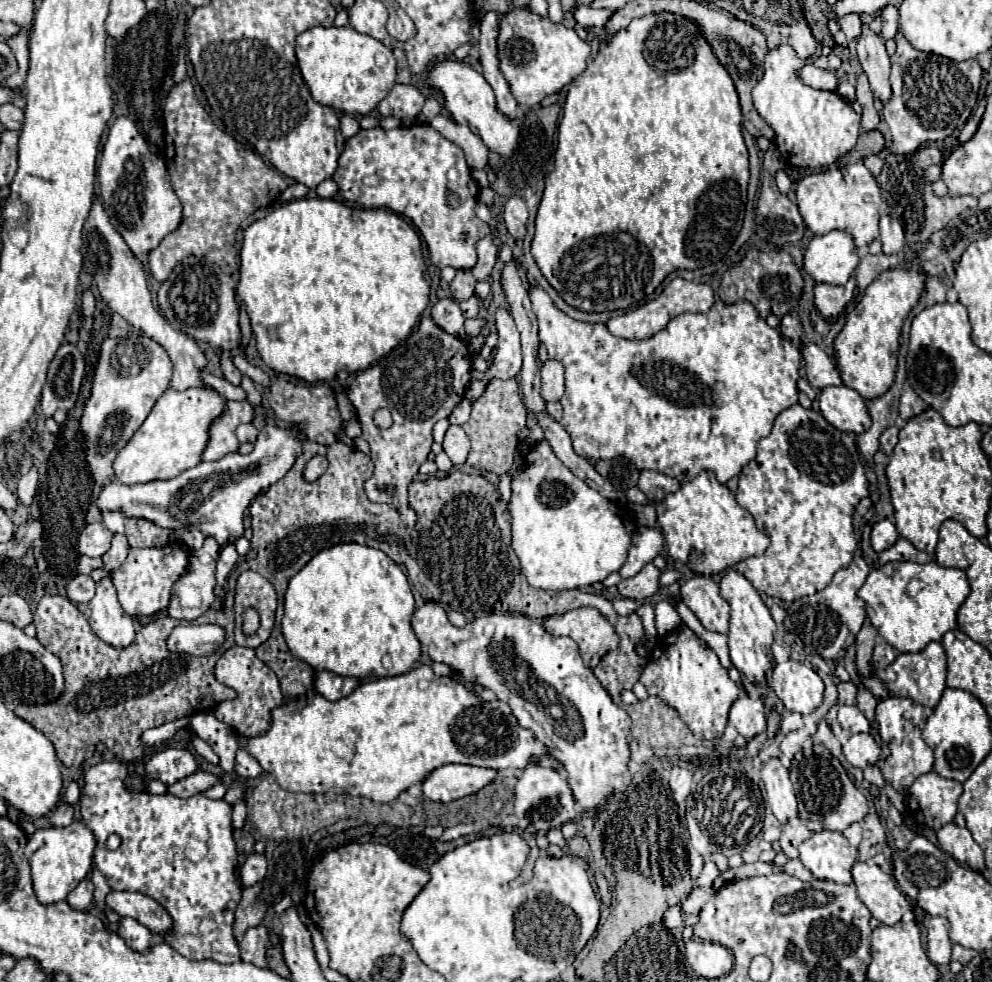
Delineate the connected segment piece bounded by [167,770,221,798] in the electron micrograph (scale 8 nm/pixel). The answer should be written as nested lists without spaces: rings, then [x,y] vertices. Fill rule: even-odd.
[[[199,770],[199,772],[195,772],[195,774],[191,774],[191,776],[175,782],[175,784],[171,784],[171,786],[167,788],[167,792],[169,792],[169,794],[175,794],[175,796],[179,796],[179,798],[191,798],[191,796],[201,794],[201,792],[205,792],[207,788],[211,788],[211,786],[215,786],[215,784],[219,784],[219,782],[221,782],[221,780],[219,780],[215,774],[209,774],[209,772]]]

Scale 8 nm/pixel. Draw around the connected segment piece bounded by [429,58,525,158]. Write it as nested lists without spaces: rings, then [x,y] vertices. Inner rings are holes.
[[[449,58],[449,60],[437,62],[429,70],[429,86],[437,88],[443,94],[443,104],[445,104],[445,110],[451,114],[451,118],[457,120],[459,124],[461,124],[461,120],[465,120],[469,124],[469,130],[473,134],[477,134],[491,152],[505,156],[505,158],[509,158],[517,152],[517,148],[521,144],[521,124],[523,124],[525,116],[509,118],[503,112],[499,112],[495,94],[479,72],[475,72],[465,62]]]

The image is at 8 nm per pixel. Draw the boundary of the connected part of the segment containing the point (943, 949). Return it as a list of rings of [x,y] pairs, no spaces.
[[[927,916],[923,920],[927,928],[927,956],[935,964],[949,964],[951,960],[951,940],[949,940],[949,922],[941,916]]]

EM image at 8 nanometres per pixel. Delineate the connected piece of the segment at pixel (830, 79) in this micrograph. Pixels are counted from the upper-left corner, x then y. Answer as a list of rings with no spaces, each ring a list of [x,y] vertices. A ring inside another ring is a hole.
[[[805,64],[801,70],[799,70],[799,78],[811,86],[811,88],[817,88],[817,90],[837,90],[839,86],[839,78],[835,76],[835,72],[829,72],[829,70],[821,70],[821,68],[815,68],[813,64]]]

